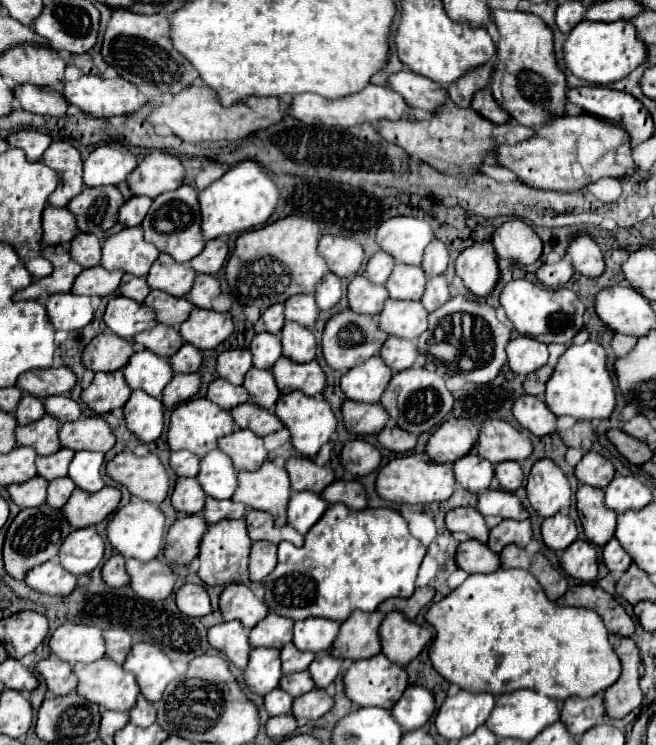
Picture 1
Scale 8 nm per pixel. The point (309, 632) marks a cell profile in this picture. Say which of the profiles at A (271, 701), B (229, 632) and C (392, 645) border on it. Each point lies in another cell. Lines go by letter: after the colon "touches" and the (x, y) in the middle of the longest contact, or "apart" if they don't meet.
A: apart
B: apart
C: apart

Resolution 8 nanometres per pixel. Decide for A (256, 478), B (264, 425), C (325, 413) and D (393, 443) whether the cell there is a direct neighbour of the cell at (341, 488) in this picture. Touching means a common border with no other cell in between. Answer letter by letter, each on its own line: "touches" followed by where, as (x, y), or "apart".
A: apart
B: apart
C: apart
D: apart

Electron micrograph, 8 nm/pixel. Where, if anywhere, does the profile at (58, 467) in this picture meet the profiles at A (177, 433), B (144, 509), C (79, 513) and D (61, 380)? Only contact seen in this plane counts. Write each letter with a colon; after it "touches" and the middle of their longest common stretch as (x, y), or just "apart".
A: apart
B: apart
C: apart
D: apart

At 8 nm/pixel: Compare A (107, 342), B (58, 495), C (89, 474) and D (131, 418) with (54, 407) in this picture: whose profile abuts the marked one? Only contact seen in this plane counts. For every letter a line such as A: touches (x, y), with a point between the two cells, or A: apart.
A: apart
B: apart
C: apart
D: apart

